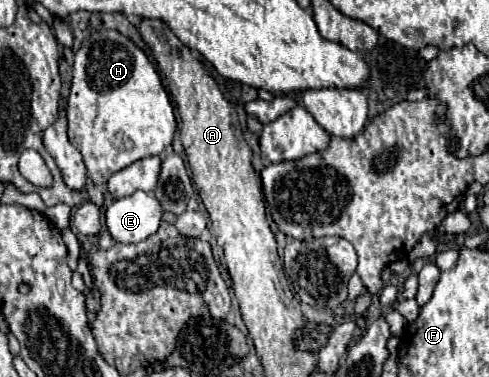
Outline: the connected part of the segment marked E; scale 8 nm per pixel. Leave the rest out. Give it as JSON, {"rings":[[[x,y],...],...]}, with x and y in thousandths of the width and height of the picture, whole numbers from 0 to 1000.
{"rings":[[[274,509],[217,552],[217,605],[245,647],[282,647],[323,610],[331,552],[311,509]]]}

